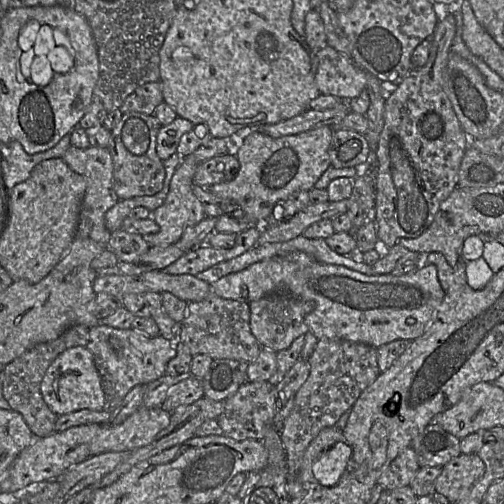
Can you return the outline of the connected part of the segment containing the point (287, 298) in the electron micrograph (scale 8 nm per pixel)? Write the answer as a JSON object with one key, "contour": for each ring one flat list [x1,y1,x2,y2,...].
{"contour":[[285,292,271,293,249,303,249,326,261,348,278,352,288,348,294,339,305,335,309,328,305,317,315,308,315,303,302,300]]}

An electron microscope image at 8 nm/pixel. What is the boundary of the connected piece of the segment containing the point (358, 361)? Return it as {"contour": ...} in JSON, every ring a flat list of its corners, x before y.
{"contour":[[318,340,308,362,309,376,298,390,291,412,280,429,280,438,287,457,286,489,290,499,305,488,298,479,298,472,309,444,322,429,333,427,380,374,377,348,347,340]]}

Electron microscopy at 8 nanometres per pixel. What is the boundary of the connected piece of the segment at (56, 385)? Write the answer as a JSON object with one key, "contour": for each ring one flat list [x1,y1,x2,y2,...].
{"contour":[[84,346,69,348,54,359,42,379,41,394,48,407,58,416,81,409,101,411,107,408,106,396,93,354]]}

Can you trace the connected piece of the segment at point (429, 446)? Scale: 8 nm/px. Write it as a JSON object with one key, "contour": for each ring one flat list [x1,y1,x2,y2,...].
{"contour":[[429,424,410,447,416,452,420,467,443,467,461,454,460,441,438,424]]}

